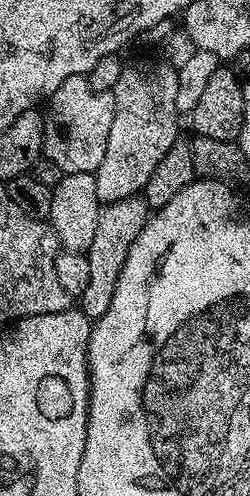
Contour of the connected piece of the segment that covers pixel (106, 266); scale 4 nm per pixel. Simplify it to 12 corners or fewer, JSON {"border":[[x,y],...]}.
{"border":[[144,195],[105,204],[79,298],[90,321],[107,314],[127,254],[151,215]]}

